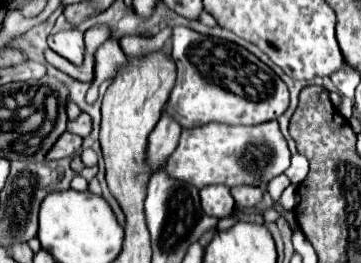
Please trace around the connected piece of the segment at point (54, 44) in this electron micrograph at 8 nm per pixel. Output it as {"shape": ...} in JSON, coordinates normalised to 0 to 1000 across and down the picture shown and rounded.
{"shape":[[[213,106],[163,122],[163,129],[141,129],[136,137],[136,183],[152,190],[158,205],[169,205],[175,221],[186,221],[202,243],[230,236],[235,160],[230,160],[230,129]]]}

